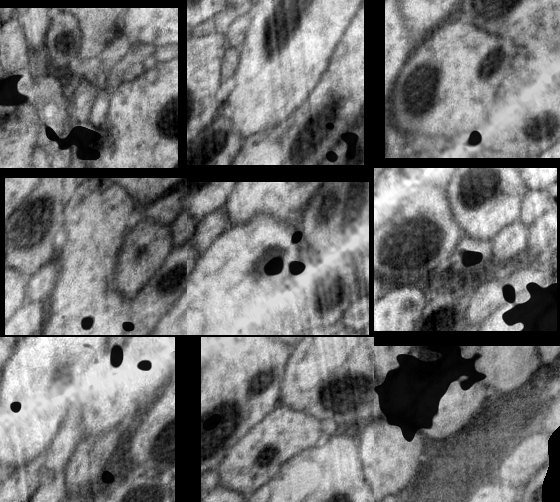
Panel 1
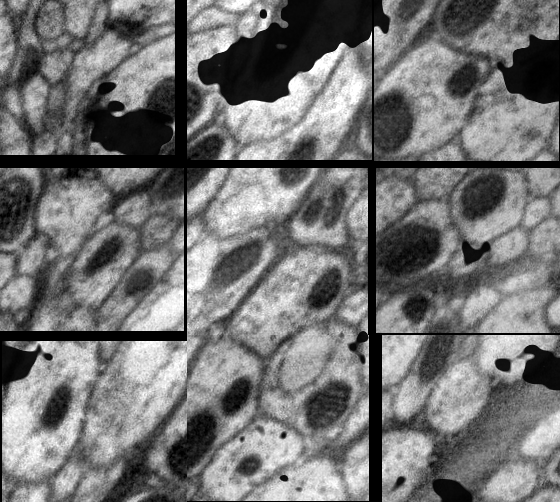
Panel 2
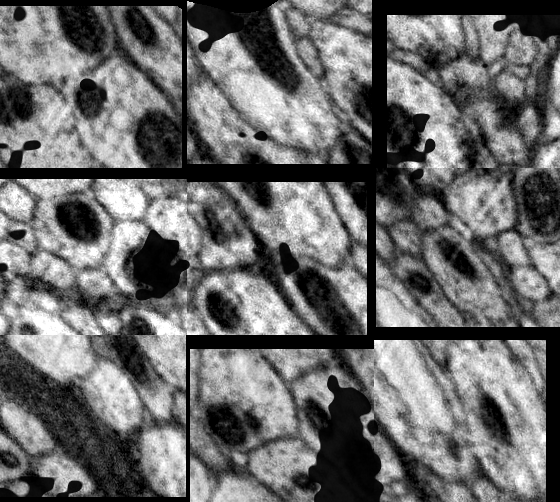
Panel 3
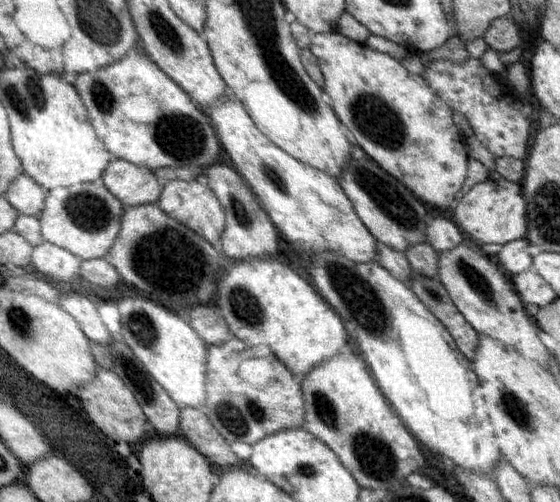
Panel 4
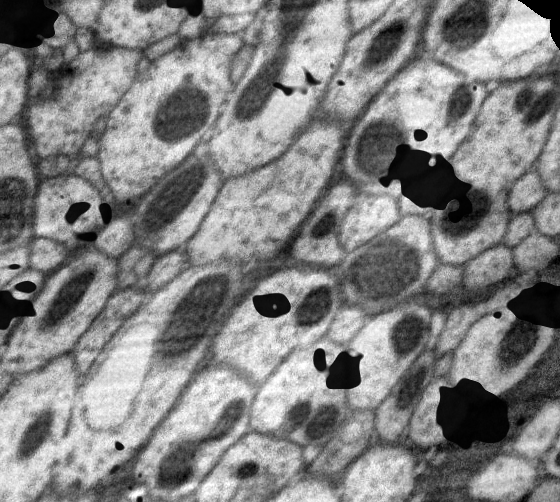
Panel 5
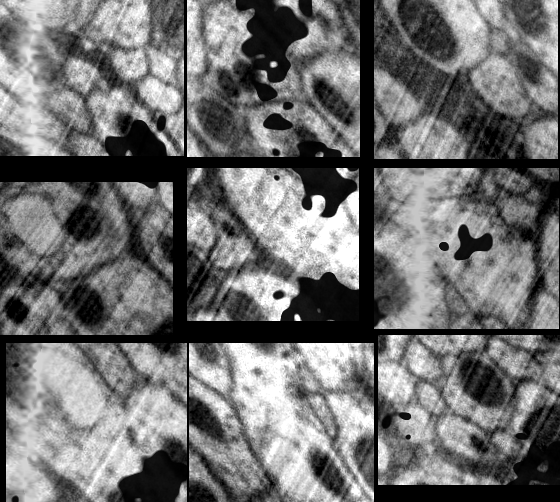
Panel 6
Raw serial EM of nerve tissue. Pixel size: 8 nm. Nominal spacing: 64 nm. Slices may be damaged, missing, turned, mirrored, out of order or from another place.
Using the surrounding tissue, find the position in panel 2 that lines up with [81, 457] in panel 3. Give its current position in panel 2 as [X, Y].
[493, 462]

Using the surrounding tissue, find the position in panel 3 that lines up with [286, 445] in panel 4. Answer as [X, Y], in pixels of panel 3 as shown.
[285, 458]

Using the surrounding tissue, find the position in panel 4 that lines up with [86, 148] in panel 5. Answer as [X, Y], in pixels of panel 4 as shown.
[478, 153]

